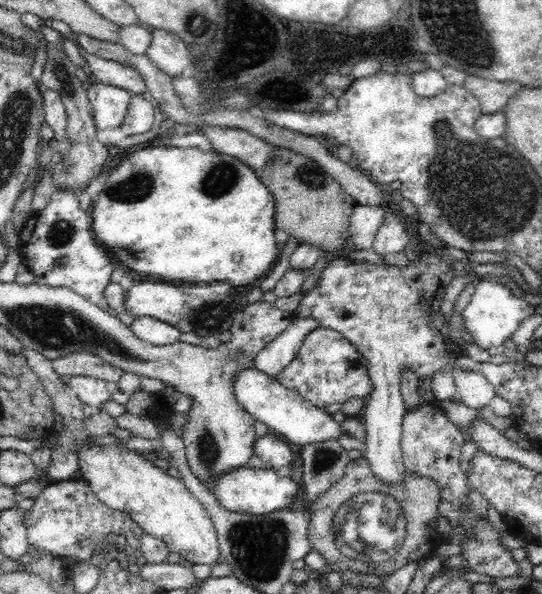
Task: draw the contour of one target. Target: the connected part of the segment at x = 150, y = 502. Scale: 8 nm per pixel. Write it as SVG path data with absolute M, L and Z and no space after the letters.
M86 444L80 450L80 468L84 472L82 478L90 484L92 491L108 507L119 510L130 517L144 533L162 540L170 553L179 554L185 564L216 564L221 561L217 531L207 508L187 489L181 479L170 477L166 472L145 460L140 454L132 454L118 448L100 448L94 444Z

